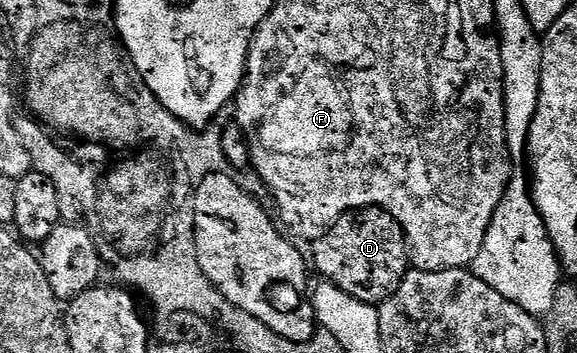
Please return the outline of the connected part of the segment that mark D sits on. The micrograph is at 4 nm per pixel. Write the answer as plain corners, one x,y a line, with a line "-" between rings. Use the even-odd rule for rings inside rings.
379,207
349,211
320,239
314,240
313,267
326,282
337,285
349,297
378,305
397,293
403,284
401,271
409,270
407,238
398,221

